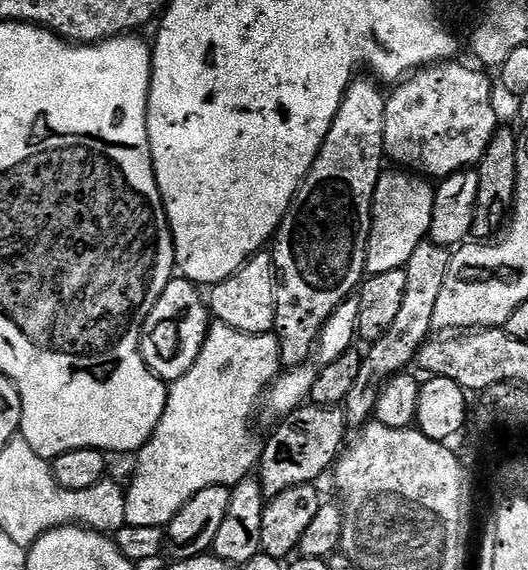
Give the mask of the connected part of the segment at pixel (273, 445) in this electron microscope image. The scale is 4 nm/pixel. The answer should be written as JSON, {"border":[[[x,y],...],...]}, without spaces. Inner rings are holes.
{"border":[[[304,405],[278,423],[281,424],[274,429],[273,436],[264,440],[259,460],[261,494],[266,497],[298,487],[300,483],[316,484],[317,478],[336,464],[347,443],[347,424],[341,407]]]}

